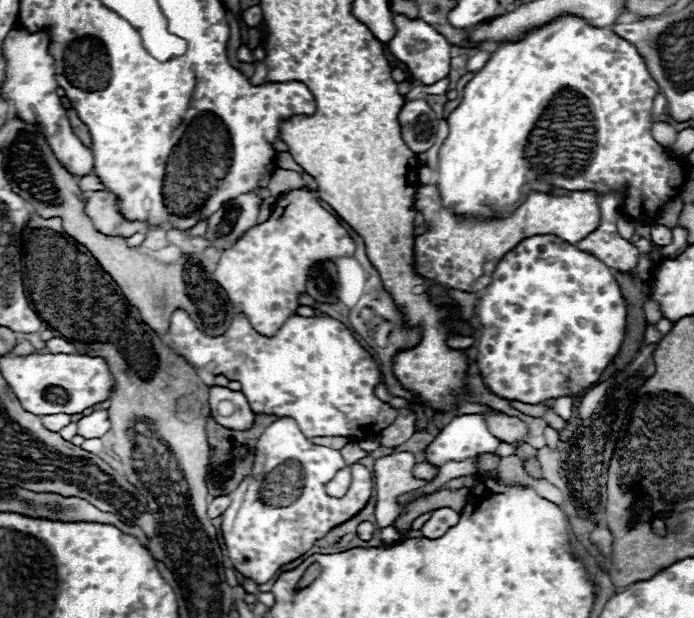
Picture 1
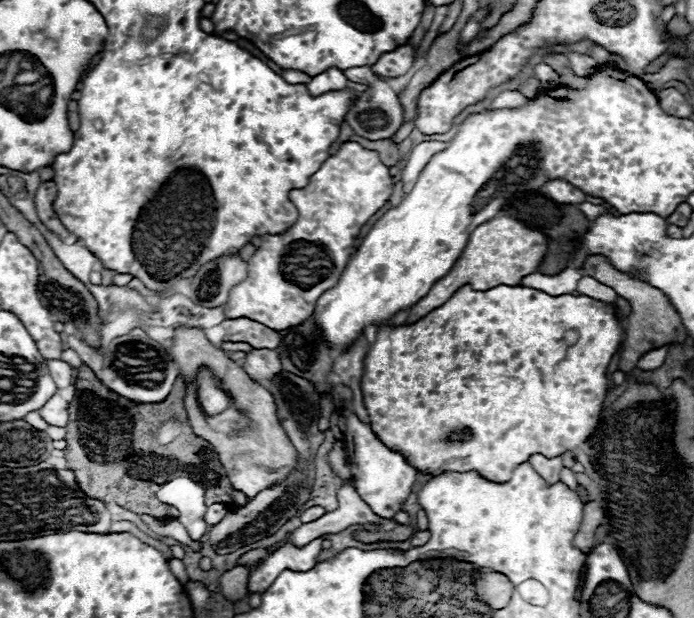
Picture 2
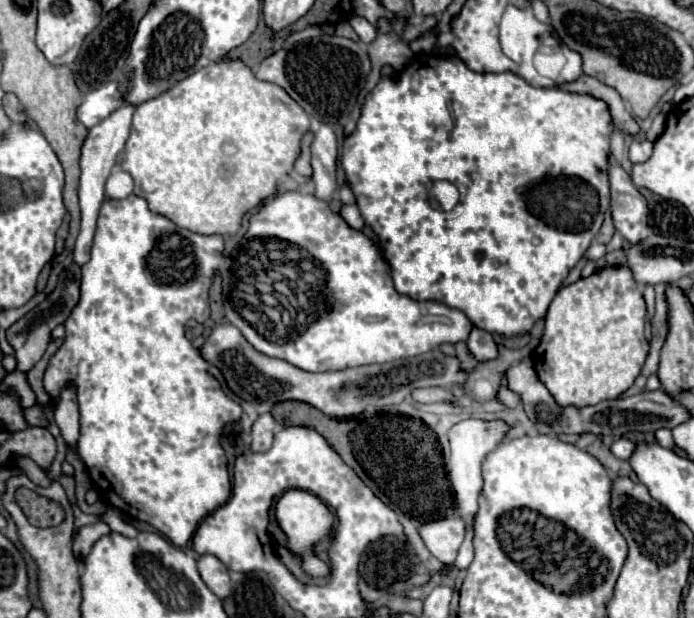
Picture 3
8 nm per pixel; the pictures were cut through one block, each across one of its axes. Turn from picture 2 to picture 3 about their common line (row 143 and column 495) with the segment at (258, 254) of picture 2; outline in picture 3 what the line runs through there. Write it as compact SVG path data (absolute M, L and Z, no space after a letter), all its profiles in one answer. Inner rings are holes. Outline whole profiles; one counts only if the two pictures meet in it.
M474 328L468 342L466 342L468 350L478 358L478 360L492 360L496 358L498 354L498 348L496 348L496 342L492 338L490 332L484 332L480 328Z

